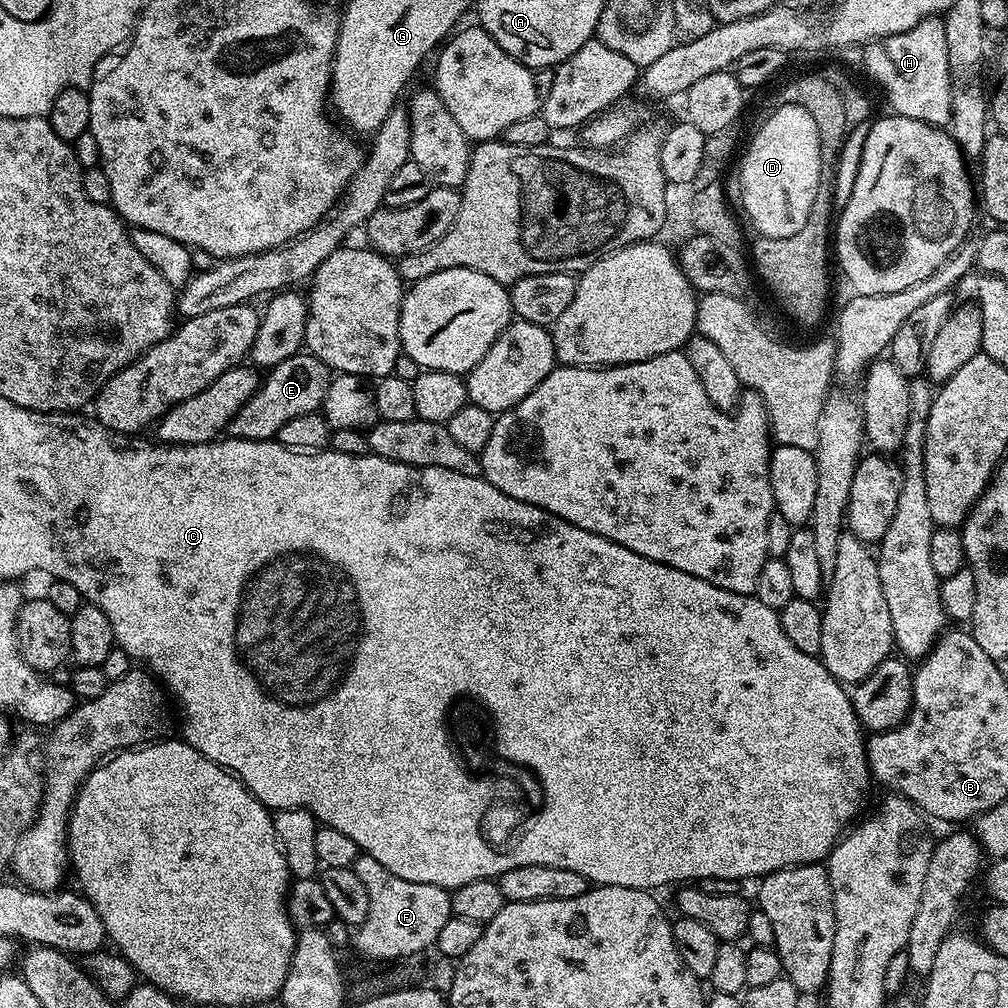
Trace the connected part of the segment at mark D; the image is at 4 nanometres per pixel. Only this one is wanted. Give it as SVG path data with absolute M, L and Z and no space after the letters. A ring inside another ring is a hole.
M781 103L781 108L776 108L764 120L764 125L757 130L752 136L752 141L748 144L748 149L744 152L744 161L738 166L738 173L741 180L741 200L739 207L744 208L744 212L748 215L748 220L757 229L759 235L769 236L770 238L790 238L794 234L798 234L798 230L802 230L802 226L806 226L806 218L810 218L812 207L814 206L814 194L818 194L818 182L820 181L820 171L822 170L822 154L820 153L820 135L818 134L818 122L814 122L814 114L810 114L810 110L802 110L802 106L797 104Z

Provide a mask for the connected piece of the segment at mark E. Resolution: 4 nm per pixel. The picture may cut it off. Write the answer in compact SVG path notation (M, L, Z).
M297 354L286 358L286 362L278 362L267 369L266 375L260 383L260 388L234 414L229 422L227 431L237 440L270 440L275 438L278 430L290 418L298 418L301 414L320 412L324 407L326 390L330 386L333 373L314 355Z

